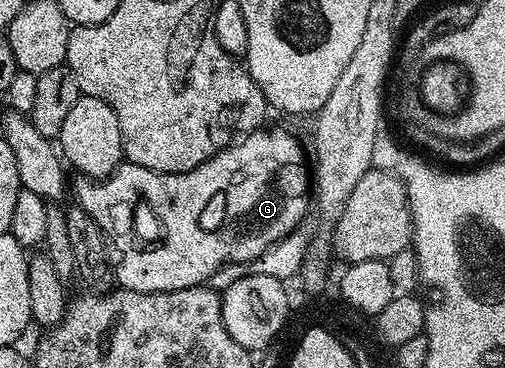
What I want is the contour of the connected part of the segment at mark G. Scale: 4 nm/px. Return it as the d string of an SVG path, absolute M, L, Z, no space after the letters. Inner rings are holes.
M262 127L255 129L251 133L246 133L240 139L234 140L232 145L226 149L220 149L211 159L207 159L203 163L199 163L199 167L195 167L191 171L183 171L182 173L160 173L159 171L151 171L147 167L139 167L135 163L125 161L114 173L104 180L97 179L81 179L78 180L76 204L83 207L83 211L87 211L87 215L91 215L91 219L95 219L95 223L101 228L102 233L114 246L129 245L133 241L133 208L137 205L137 200L142 197L147 204L153 208L155 216L161 220L161 225L165 228L165 238L158 243L154 249L125 249L121 253L121 258L115 261L115 281L120 288L130 289L131 291L143 291L144 293L170 293L171 291L179 291L180 289L190 289L196 285L205 285L209 277L215 271L219 271L222 265L244 266L244 261L249 263L256 262L258 257L266 253L276 241L281 241L288 233L292 233L294 229L302 224L301 220L305 217L305 212L311 209L311 169L305 166L305 153L301 150L301 145L288 133L285 129L269 129L270 127ZM216 197L221 197L221 201L225 206L221 209L221 226L218 229L204 229L201 226L201 216L205 213L205 208L212 203Z

